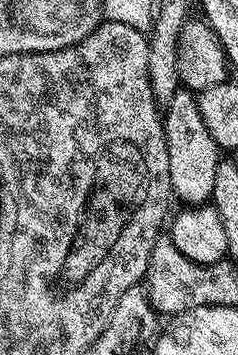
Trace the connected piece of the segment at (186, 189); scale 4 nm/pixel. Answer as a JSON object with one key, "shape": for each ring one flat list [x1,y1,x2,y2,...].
{"shape":[[180,89,174,93,174,97,165,105,164,111,165,137,169,149,169,181,171,182,171,194,176,200,180,199,183,205,203,205,210,200,213,193,213,180,217,174,217,165,221,161,221,148,213,136,209,134,208,126,201,117,198,98,194,92]]}

